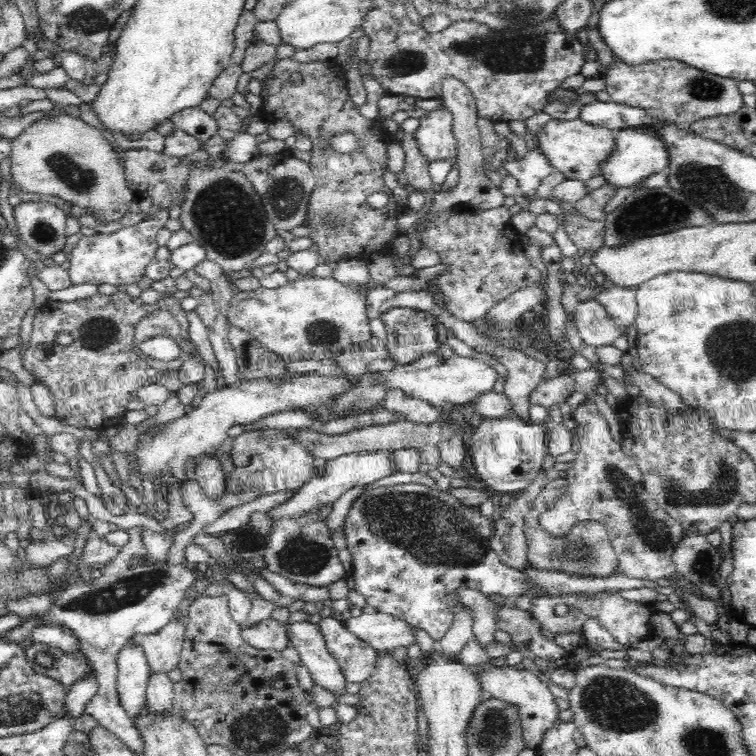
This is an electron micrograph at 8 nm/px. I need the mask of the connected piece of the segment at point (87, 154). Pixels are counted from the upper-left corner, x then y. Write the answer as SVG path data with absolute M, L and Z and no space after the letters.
M54 111L36 120L30 128L22 130L20 136L12 141L9 156L11 180L20 192L57 196L71 207L84 208L88 216L94 216L98 222L120 222L128 214L128 206L139 198L132 190L122 166L122 156L116 146L104 137L100 129L84 122L82 118L74 118L70 114Z

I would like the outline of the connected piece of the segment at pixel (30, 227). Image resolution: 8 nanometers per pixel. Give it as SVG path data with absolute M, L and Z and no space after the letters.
M21 202L13 207L15 222L21 238L28 246L49 262L53 254L66 246L66 213L49 202Z

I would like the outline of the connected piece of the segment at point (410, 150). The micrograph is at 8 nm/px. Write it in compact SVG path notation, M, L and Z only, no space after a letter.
M406 133L401 140L403 150L405 151L404 174L408 185L412 186L418 192L428 192L432 190L432 179L428 172L429 163L419 154L413 141L413 133Z

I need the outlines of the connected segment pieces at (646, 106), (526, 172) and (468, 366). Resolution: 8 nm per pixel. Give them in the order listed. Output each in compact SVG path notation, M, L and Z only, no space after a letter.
M616 55L613 58L610 66L600 74L606 82L605 90L612 102L644 110L662 110L664 120L680 124L692 124L699 118L730 114L744 105L738 81L733 78L709 73L676 58L660 57L641 63L628 63Z
M537 141L534 150L528 152L522 160L513 159L502 165L508 175L517 179L518 193L526 198L534 198L542 179L554 172L548 161L537 150Z
M440 321L434 323L436 338L439 345L428 354L406 365L395 365L392 370L374 374L376 387L382 387L386 394L400 391L410 399L421 400L441 409L446 402L462 405L472 399L493 391L499 375L497 370L486 362L474 357L464 357L454 353L446 343L450 336L450 328L445 327Z

